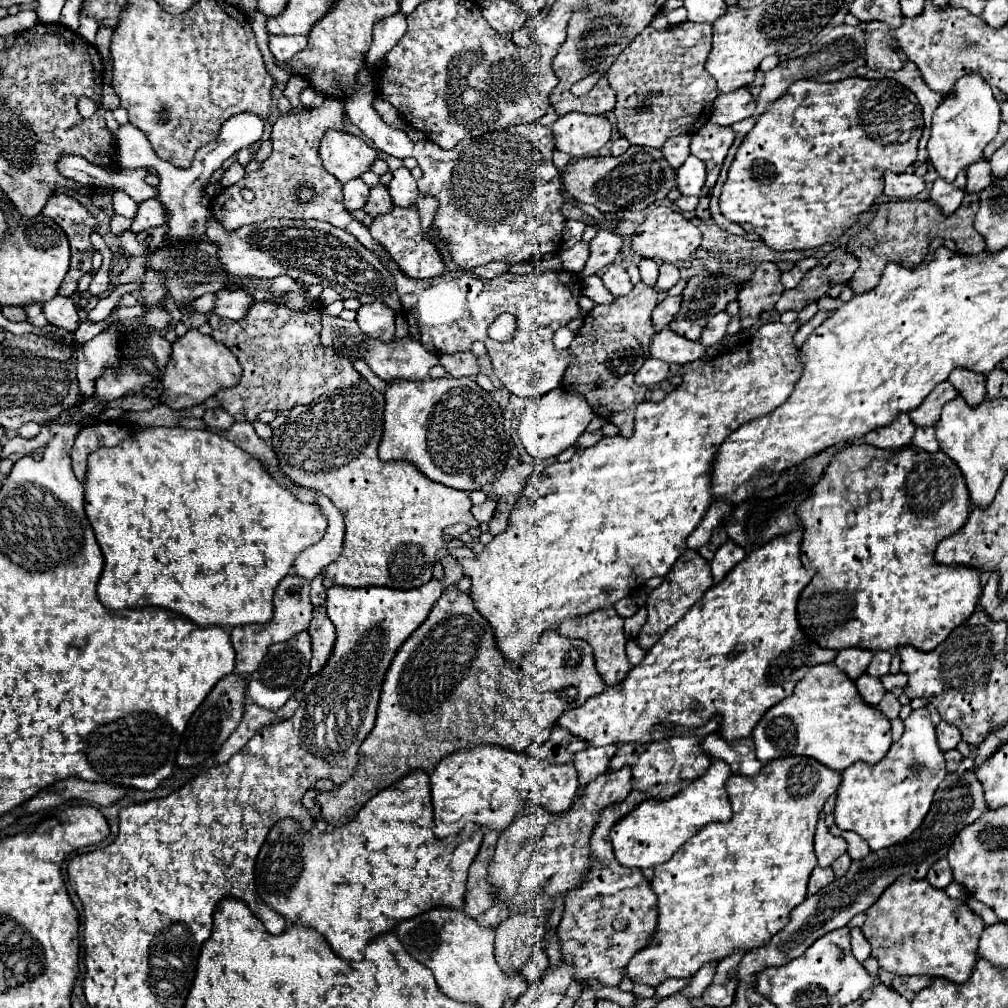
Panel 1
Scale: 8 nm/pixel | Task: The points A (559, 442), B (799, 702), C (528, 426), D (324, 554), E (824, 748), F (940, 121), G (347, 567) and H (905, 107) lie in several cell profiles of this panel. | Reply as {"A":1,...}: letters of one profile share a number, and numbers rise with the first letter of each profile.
{"A":1,"B":2,"C":1,"D":3,"E":2,"F":4,"G":5,"H":6}

